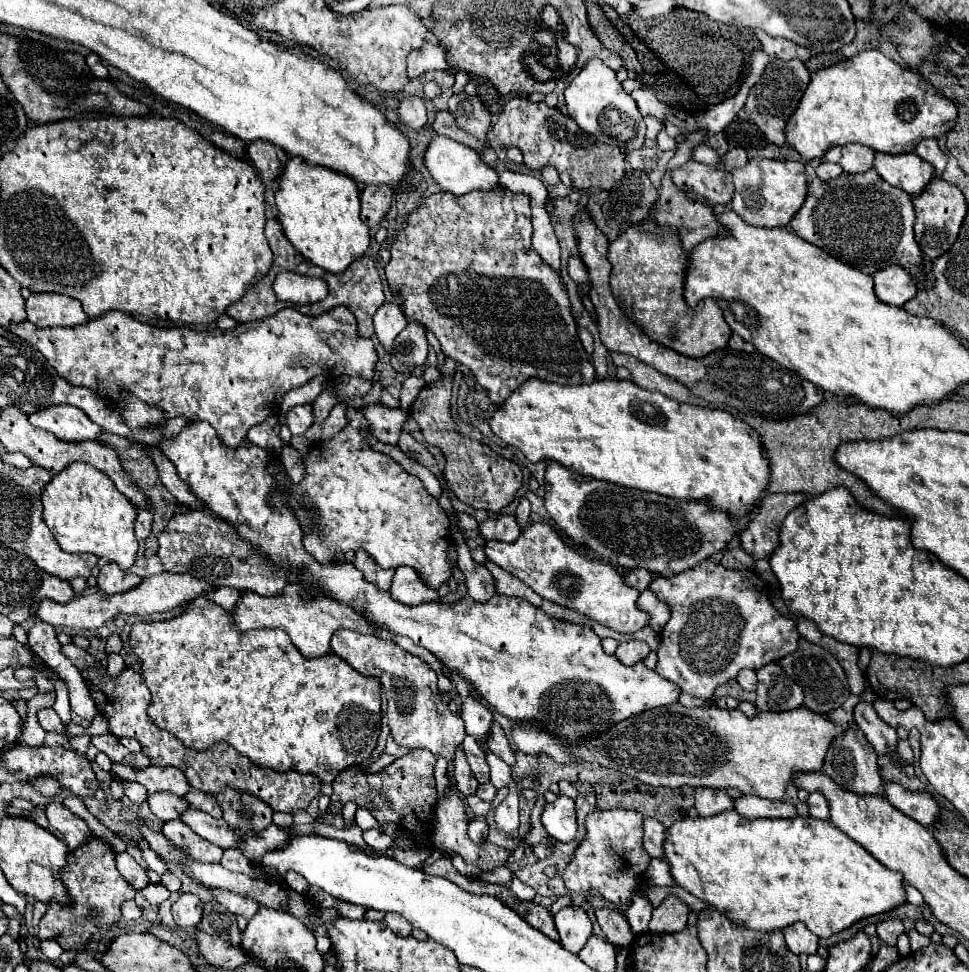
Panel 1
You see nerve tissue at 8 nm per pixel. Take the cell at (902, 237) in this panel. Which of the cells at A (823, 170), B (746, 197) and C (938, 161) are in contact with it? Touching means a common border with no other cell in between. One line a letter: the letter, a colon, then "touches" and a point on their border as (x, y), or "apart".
A: touches (829, 179)
B: touches (800, 206)
C: apart

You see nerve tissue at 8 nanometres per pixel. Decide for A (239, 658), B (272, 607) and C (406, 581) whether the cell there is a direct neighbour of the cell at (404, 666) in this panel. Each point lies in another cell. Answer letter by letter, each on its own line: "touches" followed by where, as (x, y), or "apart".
A: touches (354, 667)
B: touches (352, 631)
C: apart

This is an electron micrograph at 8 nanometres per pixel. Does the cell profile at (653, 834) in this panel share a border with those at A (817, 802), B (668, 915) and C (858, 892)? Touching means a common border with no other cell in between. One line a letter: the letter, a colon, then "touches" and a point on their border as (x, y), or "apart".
A: apart
B: apart
C: touches (663, 843)

